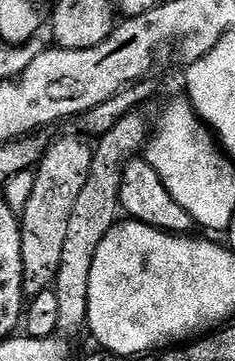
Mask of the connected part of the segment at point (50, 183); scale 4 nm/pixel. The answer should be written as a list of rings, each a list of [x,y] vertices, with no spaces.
[[[61,135],[45,148],[40,163],[32,172],[33,188],[25,201],[25,209],[21,209],[21,244],[23,245],[23,281],[25,294],[32,297],[50,290],[59,273],[59,260],[63,257],[63,244],[67,237],[67,221],[71,221],[71,213],[75,209],[75,201],[79,198],[79,189],[87,185],[87,173],[91,173],[93,147],[88,138],[80,139],[77,135]]]

